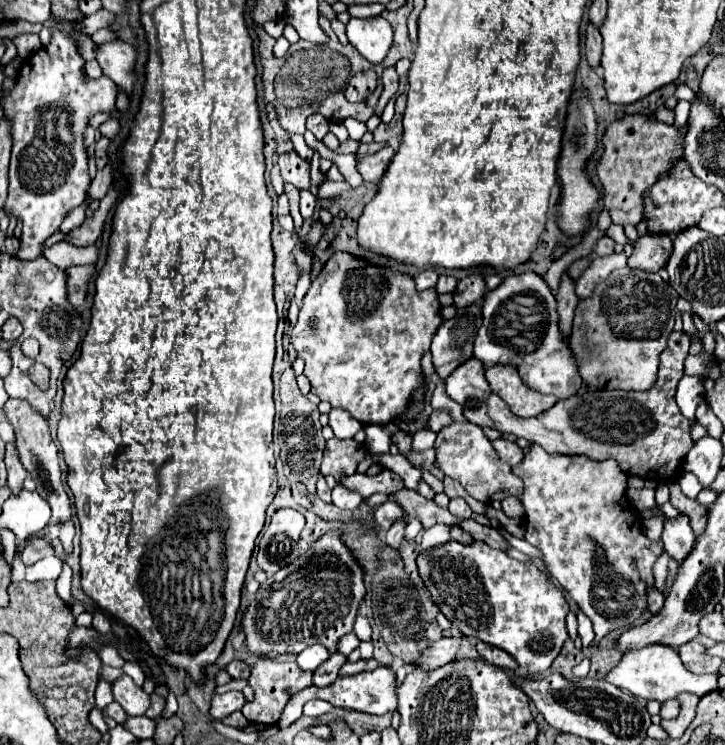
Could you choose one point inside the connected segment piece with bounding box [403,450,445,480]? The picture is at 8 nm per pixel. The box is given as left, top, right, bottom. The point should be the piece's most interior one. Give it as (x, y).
(425, 460)

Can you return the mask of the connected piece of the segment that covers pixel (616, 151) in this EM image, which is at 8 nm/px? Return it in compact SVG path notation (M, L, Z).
M639 114L615 120L607 128L607 132L603 136L605 152L603 152L603 158L599 162L597 172L599 172L599 180L601 180L601 186L603 186L605 208L611 210L613 224L625 226L627 222L629 224L639 224L643 220L643 194L645 194L645 190L649 186L653 186L653 182L659 180L661 174L669 172L673 162L683 158L683 138L685 138L685 132L687 132L685 128L683 130L675 130L673 126L657 122L653 116L639 116Z

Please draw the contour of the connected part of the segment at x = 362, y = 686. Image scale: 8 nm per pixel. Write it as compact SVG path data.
M379 666L375 670L365 670L361 674L355 676L339 676L335 684L327 686L327 688L317 688L317 686L309 686L301 692L297 692L285 706L283 716L279 720L279 728L287 728L291 726L295 720L301 718L301 708L305 702L309 700L327 700L329 704L337 706L337 708L345 708L345 710L357 710L357 712L365 712L365 714L385 714L385 712L393 712L397 708L397 698L395 698L395 674L391 668Z

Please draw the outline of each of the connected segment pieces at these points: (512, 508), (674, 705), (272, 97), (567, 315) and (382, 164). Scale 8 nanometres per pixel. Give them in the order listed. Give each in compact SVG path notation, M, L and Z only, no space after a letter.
M509 496L509 498L505 498L505 500L501 502L501 506L503 506L503 512L505 512L509 518L515 518L515 520L521 520L521 518L523 518L523 506L521 506L519 498Z
M669 699L661 704L661 718L677 718L681 704L677 699Z
M257 28L259 34L259 56L261 56L261 68L263 68L263 82L265 82L265 102L273 104L279 114L279 122L287 132L301 132L301 120L305 120L309 114L321 114L327 120L343 122L345 118L355 120L369 120L375 106L369 104L349 104L345 94L341 92L347 86L351 62L339 54L333 52L327 44L307 44L299 40L297 44L291 44L285 58L273 56L273 38L263 30Z
M563 274L561 286L557 290L557 314L559 314L559 322L561 322L561 330L563 330L563 338L569 338L571 332L571 322L573 322L573 314L577 308L579 298L575 296L575 284L569 280L567 274Z
M385 146L385 148L381 148L381 150L375 152L375 154L369 154L369 156L359 158L357 170L359 170L359 174L365 178L365 182L377 184L377 182L381 180L381 176L385 174L385 168L389 166L393 154L395 154L395 150L393 150L391 146Z

